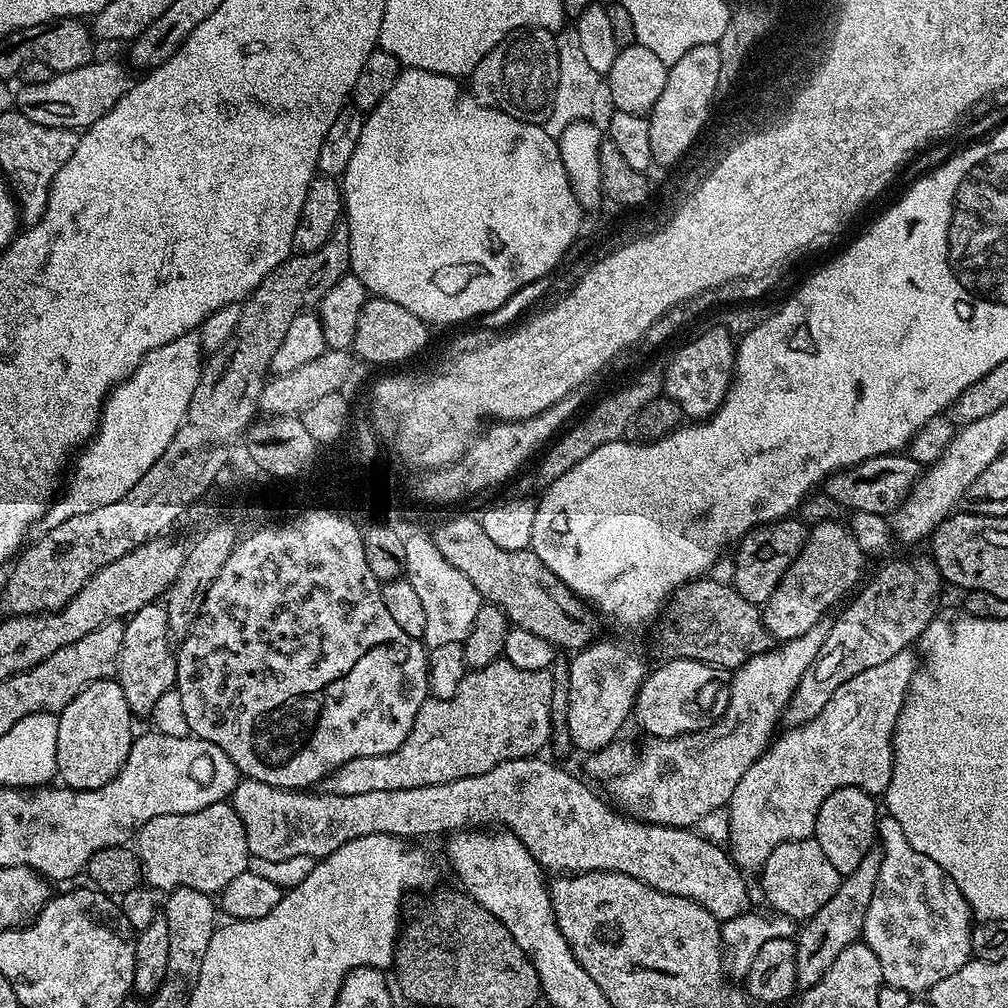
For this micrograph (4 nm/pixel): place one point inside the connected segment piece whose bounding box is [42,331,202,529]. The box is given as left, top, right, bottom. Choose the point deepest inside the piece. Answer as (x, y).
(141, 414)

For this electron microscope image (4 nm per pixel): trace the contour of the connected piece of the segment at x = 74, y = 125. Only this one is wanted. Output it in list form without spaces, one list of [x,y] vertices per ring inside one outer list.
[[[104,60],[101,64],[93,62],[78,66],[78,70],[55,73],[50,82],[38,86],[20,84],[14,92],[14,104],[30,122],[38,122],[38,126],[83,130],[110,111],[128,93],[129,87],[127,70],[112,60]]]

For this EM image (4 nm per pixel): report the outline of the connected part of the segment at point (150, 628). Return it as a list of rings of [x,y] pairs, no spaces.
[[[163,603],[144,605],[127,618],[115,679],[120,681],[122,694],[126,694],[126,702],[136,718],[147,717],[154,706],[158,706],[158,698],[175,689],[176,652],[173,637],[168,631],[168,615]]]

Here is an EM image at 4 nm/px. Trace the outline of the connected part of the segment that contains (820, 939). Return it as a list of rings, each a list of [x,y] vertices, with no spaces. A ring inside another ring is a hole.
[[[874,846],[868,851],[866,858],[858,862],[857,868],[849,876],[841,879],[834,892],[834,898],[830,898],[830,902],[826,902],[826,906],[822,906],[822,910],[818,910],[818,914],[814,914],[812,919],[799,929],[795,937],[797,989],[803,990],[814,986],[814,982],[818,982],[818,978],[822,978],[826,970],[830,970],[838,954],[842,954],[846,946],[855,944],[861,939],[866,922],[866,910],[870,906],[870,898],[878,882],[881,862],[882,853],[879,847]]]

